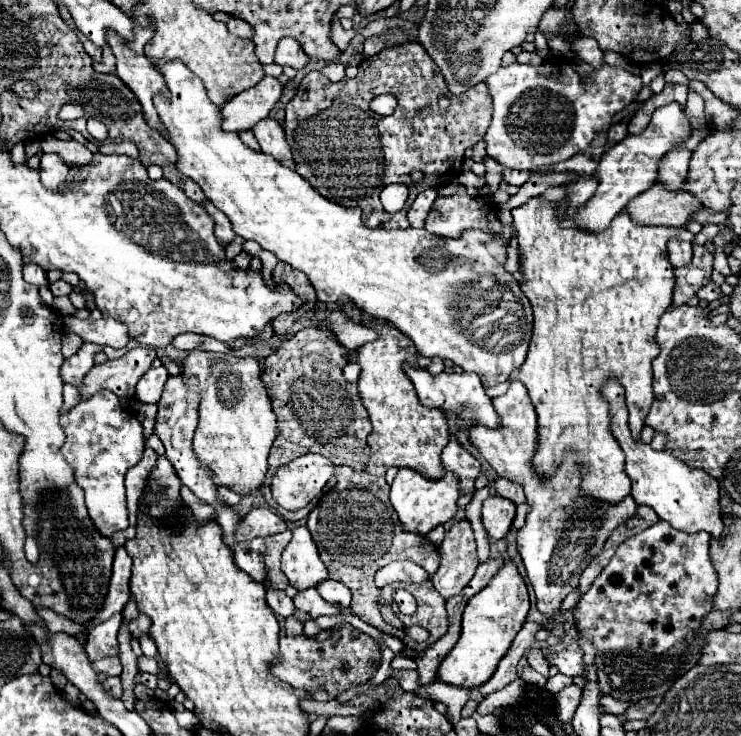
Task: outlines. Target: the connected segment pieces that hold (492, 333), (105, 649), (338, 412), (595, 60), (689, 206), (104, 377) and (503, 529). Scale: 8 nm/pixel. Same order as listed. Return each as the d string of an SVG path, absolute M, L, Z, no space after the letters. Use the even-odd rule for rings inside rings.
M156 60L156 68L158 68L160 74L166 78L168 94L159 93L155 95L154 106L160 117L160 122L162 122L164 128L166 128L166 138L168 138L168 142L172 142L172 146L176 148L176 154L178 154L176 168L178 168L184 176L192 178L192 180L202 188L202 192L206 194L206 198L208 198L220 212L224 212L224 214L228 216L228 220L232 222L232 228L234 228L234 232L236 232L238 236L242 236L244 240L254 240L254 242L258 242L264 250L272 252L278 260L290 264L294 270L304 272L304 274L308 276L308 280L312 282L312 286L314 286L314 290L316 290L316 294L318 294L318 300L322 300L322 302L338 302L338 298L348 296L350 302L352 302L358 310L364 310L366 314L370 314L370 316L374 316L374 318L382 318L382 320L392 322L404 336L408 336L408 338L414 342L416 352L418 352L420 356L440 356L440 358L444 358L444 360L452 360L452 362L454 362L456 366L460 366L462 370L466 370L466 372L476 372L476 374L482 378L484 388L490 388L490 386L496 386L496 384L500 384L500 382L506 382L508 376L510 376L510 370L516 370L516 368L520 368L520 366L524 364L526 354L528 354L528 346L530 346L530 336L532 336L532 306L530 306L530 302L526 302L524 296L520 296L520 294L522 294L520 284L512 278L512 274L506 272L504 266L500 266L500 274L496 274L496 270L488 270L488 266L498 266L498 264L502 264L504 250L506 250L504 244L510 240L510 230L508 230L508 228L502 228L502 238L496 236L496 234L482 232L482 230L466 230L458 240L446 238L446 240L444 240L444 248L446 248L446 252L448 252L450 256L456 258L454 262L448 262L448 258L444 258L444 250L436 250L436 246L438 246L438 244L436 244L436 236L434 236L434 234L428 234L424 228L422 228L422 230L418 230L418 228L408 228L408 230L382 230L382 228L376 228L376 230L370 230L370 228L366 228L366 226L360 222L360 210L358 210L358 208L344 208L344 206L340 206L340 204L334 204L334 202L326 200L326 198L320 196L296 170L292 170L292 168L288 168L288 166L282 166L282 164L276 162L272 156L266 156L266 154L262 154L262 152L256 152L256 150L248 148L248 146L240 140L240 136L238 136L236 132L226 132L226 130L222 130L222 126L220 126L220 124L222 124L220 106L216 106L216 104L210 102L210 98L208 98L208 94L206 94L206 90L204 90L202 80L198 80L198 78L184 66L184 62L180 62L180 60ZM478 254L486 254L486 266L472 266L472 264L470 264L470 262L480 262L480 260L478 260ZM460 262L466 262L468 294L466 294L464 290L460 290ZM508 294L516 294L516 298L514 298L512 302L508 302ZM478 316L482 316L484 320L488 320L492 326L472 326L472 318L478 318ZM502 318L508 320L508 328L496 328L496 324L498 324Z
M114 614L112 618L108 618L106 622L94 626L88 632L88 642L86 642L86 654L88 658L100 660L104 656L112 656L118 654L118 642L116 642L116 634L118 628L122 624L122 614Z
M302 328L284 344L280 344L264 362L262 382L276 414L278 436L268 456L268 472L264 484L260 486L260 492L264 500L286 520L302 520L316 503L309 503L297 511L288 511L274 502L270 494L270 478L280 464L286 464L290 458L306 452L322 454L334 464L346 464L354 470L364 470L368 462L370 448L366 444L366 436L370 434L372 426L368 412L360 402L356 384L346 384L342 378L342 368L346 364L348 360L344 346L340 346L336 342L336 336L324 328Z
M580 36L578 40L572 42L572 52L578 54L578 56L580 56L584 62L588 62L590 66L604 62L604 58L602 58L602 50L598 48L598 42L596 42L594 38Z
M652 186L630 200L626 212L642 226L684 226L700 208L696 196L686 190L664 190L664 186Z
M132 348L118 360L108 360L104 364L94 364L86 374L80 394L92 396L98 390L112 390L120 398L132 398L136 382L152 366L156 358L154 348Z
M502 496L486 498L484 506L482 506L482 524L488 532L488 536L494 538L494 540L504 538L506 532L510 530L510 526L512 526L514 514L516 514L514 502L508 502Z

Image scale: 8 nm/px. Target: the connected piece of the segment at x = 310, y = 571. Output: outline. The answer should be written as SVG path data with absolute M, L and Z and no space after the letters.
M306 526L294 528L294 536L282 554L282 572L298 590L306 590L328 578L326 566Z

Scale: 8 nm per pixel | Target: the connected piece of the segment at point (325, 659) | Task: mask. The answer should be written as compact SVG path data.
M346 624L342 628L334 626L332 638L326 642L316 642L304 636L280 636L280 654L270 666L270 672L292 688L306 690L314 700L328 702L350 686L364 684L378 668L380 656L376 642L368 634Z

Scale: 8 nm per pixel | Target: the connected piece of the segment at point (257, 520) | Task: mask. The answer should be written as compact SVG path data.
M256 508L250 510L242 522L236 528L236 540L248 540L248 538L256 538L256 536L272 536L278 532L284 532L286 520L282 520L274 510L268 508Z

